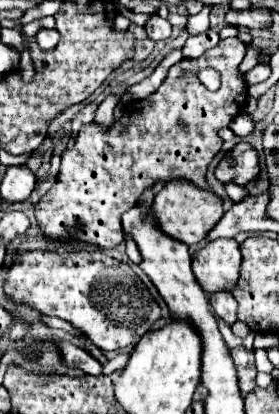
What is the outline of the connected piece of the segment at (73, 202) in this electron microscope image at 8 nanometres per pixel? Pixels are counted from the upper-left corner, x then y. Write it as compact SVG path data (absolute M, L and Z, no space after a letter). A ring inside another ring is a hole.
M238 38L220 40L220 44L210 48L204 56L194 60L180 60L178 64L174 64L166 80L158 88L158 92L154 92L144 100L130 102L128 106L124 106L122 118L110 130L102 128L100 124L82 126L74 146L66 148L62 154L60 176L56 178L50 192L34 208L34 214L38 218L42 232L46 236L60 238L60 240L86 240L102 248L112 248L124 240L120 216L132 206L136 206L144 190L148 190L156 182L188 178L192 184L208 190L206 168L212 162L212 158L220 152L220 146L222 146L218 128L228 126L240 114L240 102L246 102L248 98L244 76L238 72L244 52L246 52L246 46ZM202 68L214 68L220 72L222 84L216 92L210 92L198 80L198 70Z

